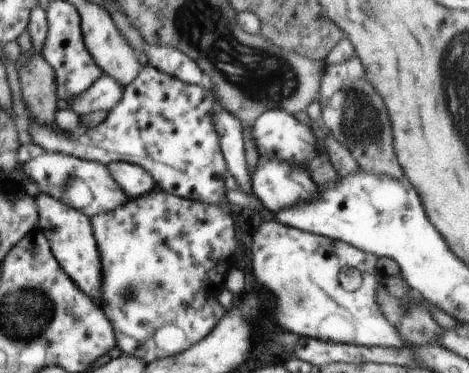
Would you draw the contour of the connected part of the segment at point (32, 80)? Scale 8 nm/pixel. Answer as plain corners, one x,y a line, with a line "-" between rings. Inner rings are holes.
35,53
21,67
19,75
24,103
32,111
36,123
53,127
54,113
61,104
55,94
56,77
52,65
40,53

